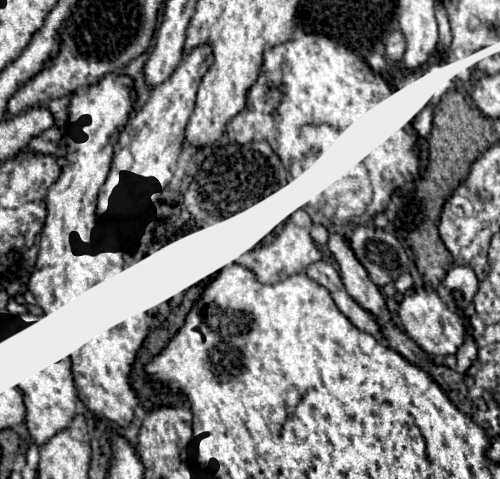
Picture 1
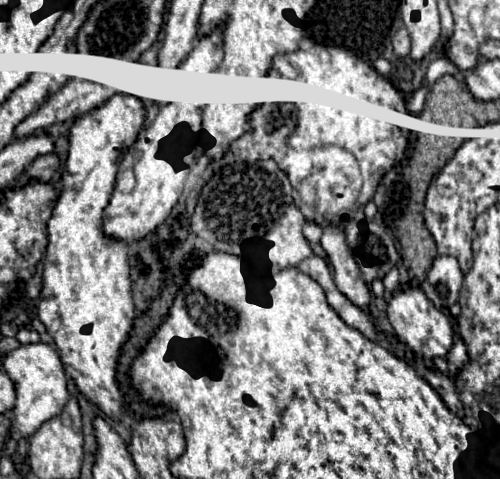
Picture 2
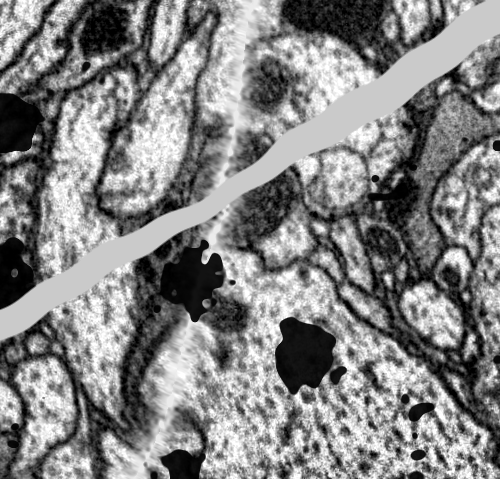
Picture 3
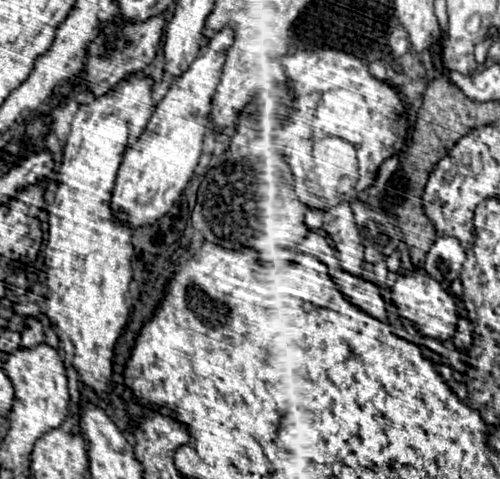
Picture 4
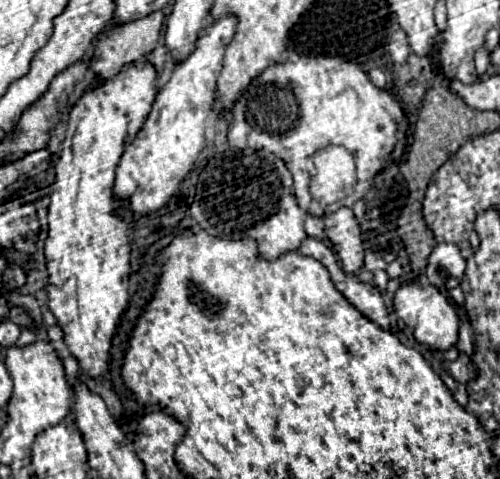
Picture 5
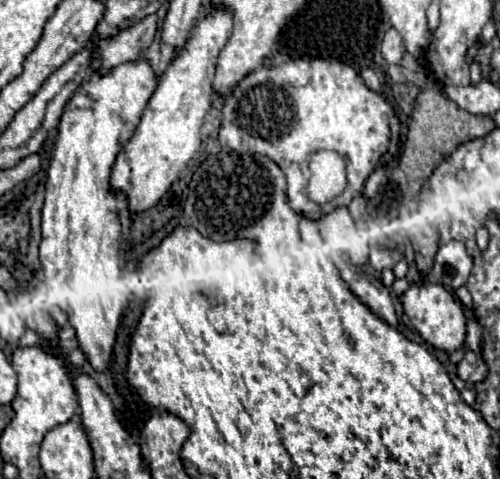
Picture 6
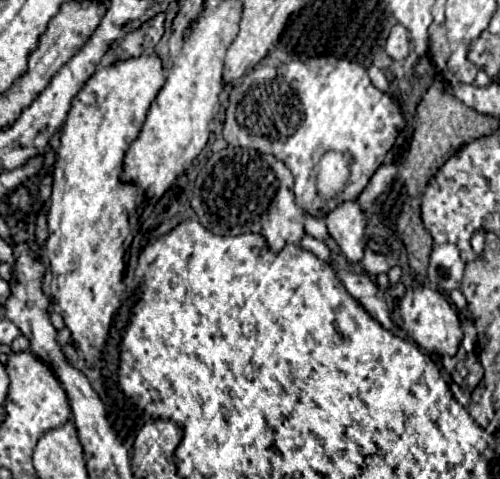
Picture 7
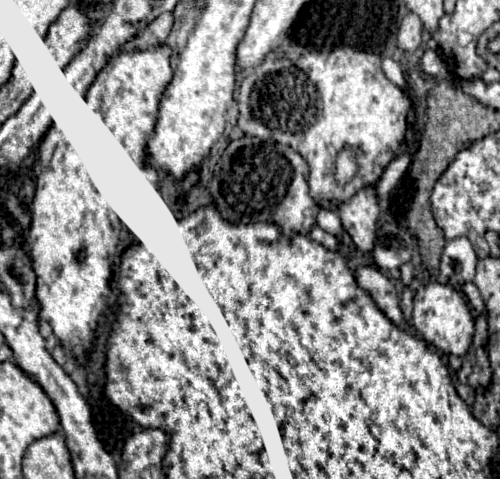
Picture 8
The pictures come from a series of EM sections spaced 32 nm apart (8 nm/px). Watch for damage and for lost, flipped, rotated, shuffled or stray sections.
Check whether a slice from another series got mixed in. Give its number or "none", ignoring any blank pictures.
none

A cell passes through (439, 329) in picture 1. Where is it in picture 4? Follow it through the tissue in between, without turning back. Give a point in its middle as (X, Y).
(427, 304)

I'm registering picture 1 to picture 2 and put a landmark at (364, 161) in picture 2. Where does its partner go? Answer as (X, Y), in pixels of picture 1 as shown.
(374, 172)

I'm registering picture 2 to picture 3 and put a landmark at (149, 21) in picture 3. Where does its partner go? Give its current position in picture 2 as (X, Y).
(164, 16)

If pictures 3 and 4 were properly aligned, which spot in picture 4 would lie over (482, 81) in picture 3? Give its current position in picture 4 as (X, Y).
(472, 66)

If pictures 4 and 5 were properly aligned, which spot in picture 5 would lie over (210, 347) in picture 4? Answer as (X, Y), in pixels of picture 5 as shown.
(210, 340)

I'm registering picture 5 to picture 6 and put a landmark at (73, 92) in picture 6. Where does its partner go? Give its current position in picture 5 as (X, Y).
(80, 90)

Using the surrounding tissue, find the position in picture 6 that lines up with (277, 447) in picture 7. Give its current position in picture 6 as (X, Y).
(284, 445)

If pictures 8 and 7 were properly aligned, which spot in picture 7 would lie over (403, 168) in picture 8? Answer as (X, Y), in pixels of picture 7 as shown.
(392, 174)

